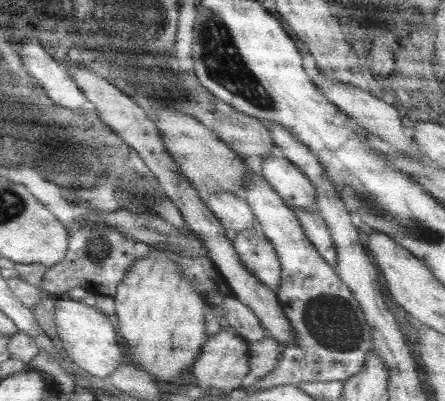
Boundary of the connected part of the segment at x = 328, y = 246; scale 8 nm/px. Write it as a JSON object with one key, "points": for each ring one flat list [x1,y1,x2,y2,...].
{"points":[[297,211,297,218,301,222,301,228,309,241,315,246,320,256,332,265,336,266,336,249,327,228,327,223,318,215,313,213,305,213,305,211]]}

